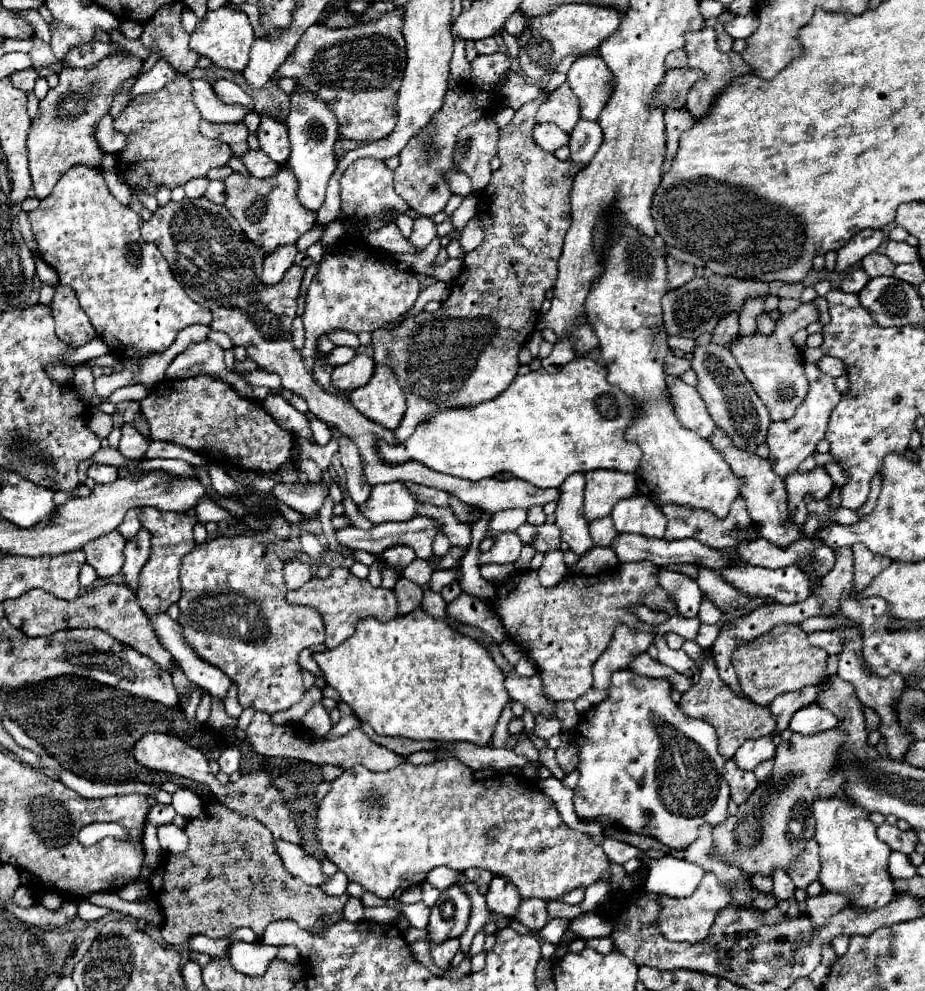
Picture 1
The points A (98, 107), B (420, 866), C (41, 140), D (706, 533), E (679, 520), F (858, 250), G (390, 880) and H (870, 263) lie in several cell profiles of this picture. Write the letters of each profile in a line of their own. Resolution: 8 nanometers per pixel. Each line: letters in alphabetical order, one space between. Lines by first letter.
A C
B G
D E
F
H

